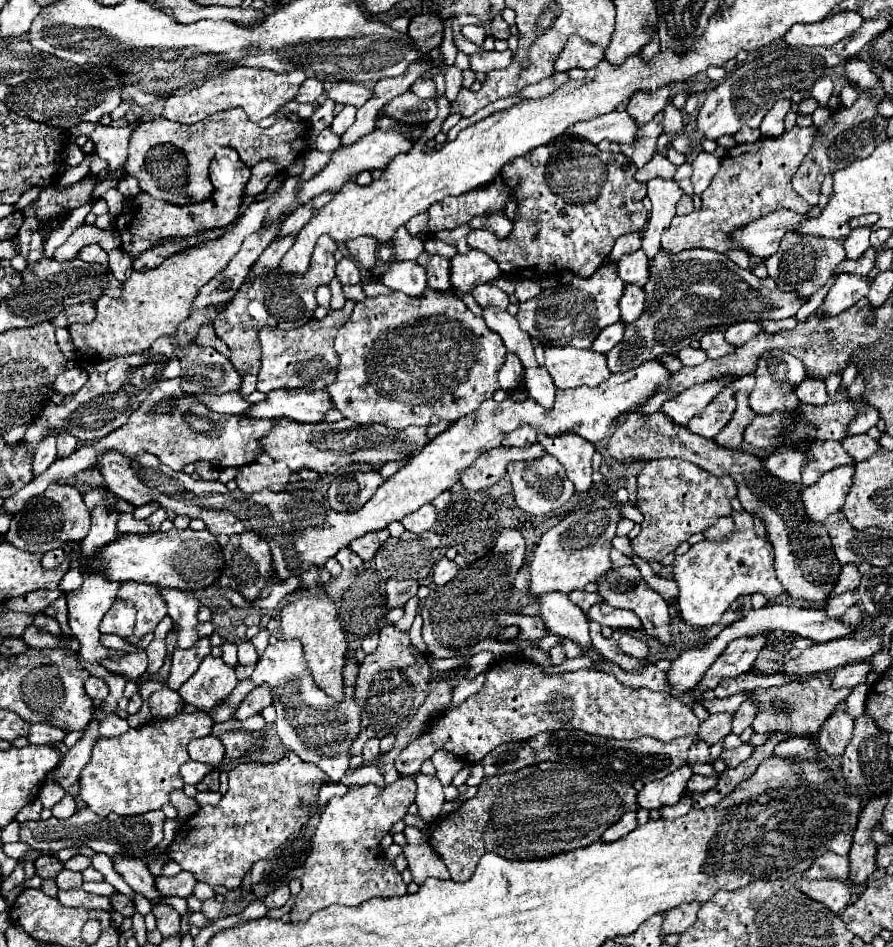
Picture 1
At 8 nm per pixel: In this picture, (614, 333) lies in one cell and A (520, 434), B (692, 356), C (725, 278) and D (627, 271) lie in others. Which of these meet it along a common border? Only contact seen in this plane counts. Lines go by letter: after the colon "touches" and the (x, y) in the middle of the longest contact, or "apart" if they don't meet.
A: apart
B: apart
C: touches (619, 342)
D: apart

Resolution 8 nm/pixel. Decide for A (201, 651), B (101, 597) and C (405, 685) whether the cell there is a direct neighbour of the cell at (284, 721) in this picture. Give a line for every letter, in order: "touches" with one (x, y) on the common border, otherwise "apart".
A: apart
B: apart
C: touches (358, 702)

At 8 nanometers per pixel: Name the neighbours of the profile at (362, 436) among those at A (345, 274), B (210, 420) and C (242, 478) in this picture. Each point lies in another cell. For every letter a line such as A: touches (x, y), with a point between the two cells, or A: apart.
A: apart
B: touches (266, 436)
C: touches (286, 464)

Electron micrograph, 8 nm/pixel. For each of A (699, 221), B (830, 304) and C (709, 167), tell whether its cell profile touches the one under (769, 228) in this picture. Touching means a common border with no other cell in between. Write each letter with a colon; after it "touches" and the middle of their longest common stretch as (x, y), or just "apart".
A: touches (761, 218)
B: apart
C: apart

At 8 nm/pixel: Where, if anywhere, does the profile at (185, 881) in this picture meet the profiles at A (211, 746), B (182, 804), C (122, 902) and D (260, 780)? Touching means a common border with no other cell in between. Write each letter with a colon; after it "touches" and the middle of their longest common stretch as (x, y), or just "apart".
A: apart
B: apart
C: apart
D: touches (192, 874)

